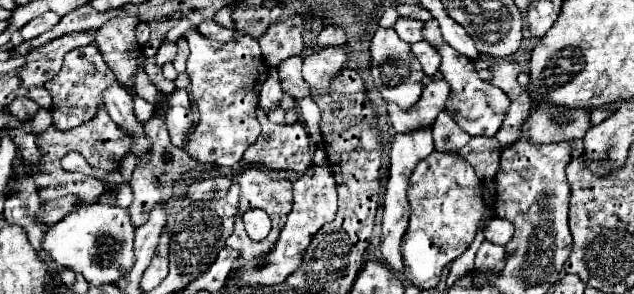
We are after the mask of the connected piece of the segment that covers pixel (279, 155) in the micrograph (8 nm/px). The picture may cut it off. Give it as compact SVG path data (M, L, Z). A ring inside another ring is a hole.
M258 107L257 119L261 125L261 134L254 145L250 145L244 153L244 163L260 163L270 171L296 171L304 173L310 167L310 137L306 133L304 123L294 125L274 125Z

